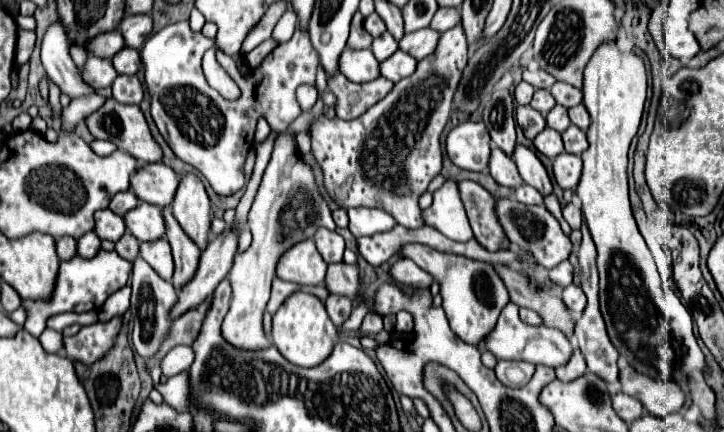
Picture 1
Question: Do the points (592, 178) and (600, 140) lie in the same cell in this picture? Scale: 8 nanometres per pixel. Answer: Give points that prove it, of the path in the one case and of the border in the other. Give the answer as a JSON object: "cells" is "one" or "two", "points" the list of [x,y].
{"cells":"one","points":[[597,183]]}

